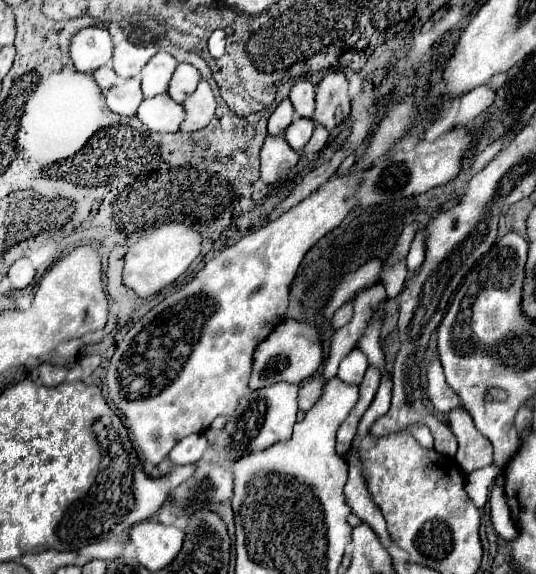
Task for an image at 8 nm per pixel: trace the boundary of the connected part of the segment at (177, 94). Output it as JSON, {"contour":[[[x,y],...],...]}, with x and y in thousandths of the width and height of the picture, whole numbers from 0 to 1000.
{"contour":[[[334,110],[334,113],[326,117],[326,127],[323,127],[319,141],[315,141],[315,159],[312,159],[315,169],[319,169],[323,176],[338,179],[338,176],[368,152],[371,138],[375,138],[375,131],[371,131],[371,124],[368,124],[360,113]]]}

